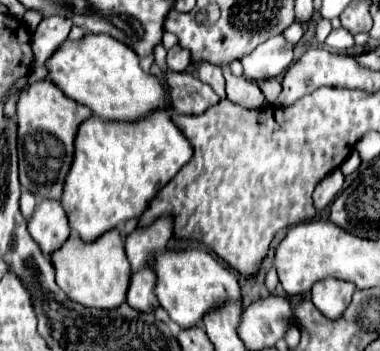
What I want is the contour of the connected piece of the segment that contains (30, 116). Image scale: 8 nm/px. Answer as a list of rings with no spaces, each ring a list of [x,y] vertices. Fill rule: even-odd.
[[[50,80],[32,82],[26,90],[20,92],[16,104],[20,184],[30,190],[36,198],[60,198],[62,184],[66,180],[74,156],[74,136],[78,124],[88,116],[92,116],[90,108],[66,98],[62,90],[56,88]]]

